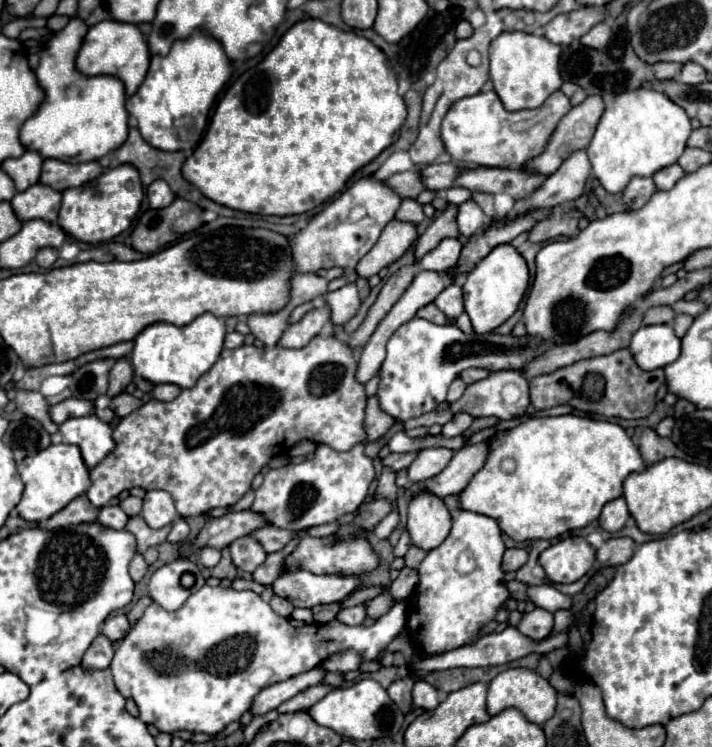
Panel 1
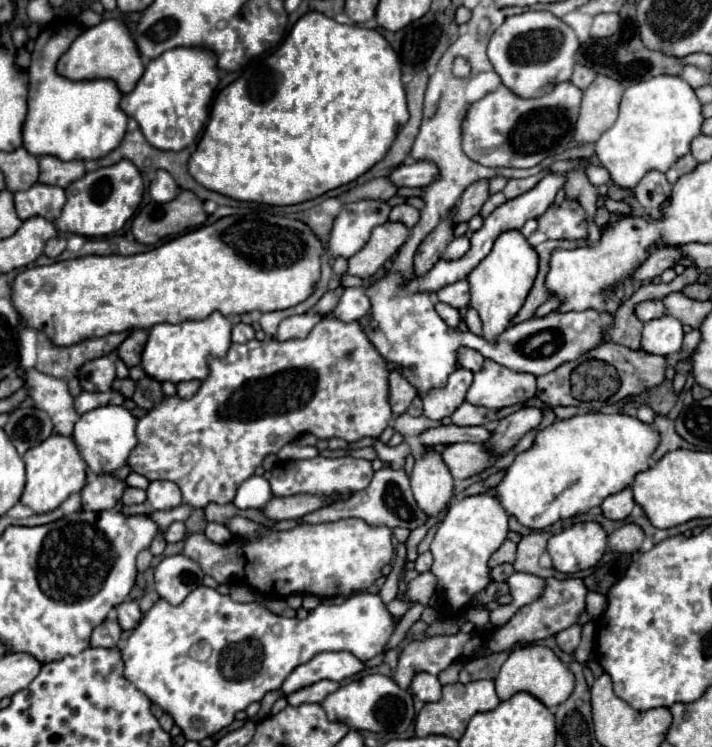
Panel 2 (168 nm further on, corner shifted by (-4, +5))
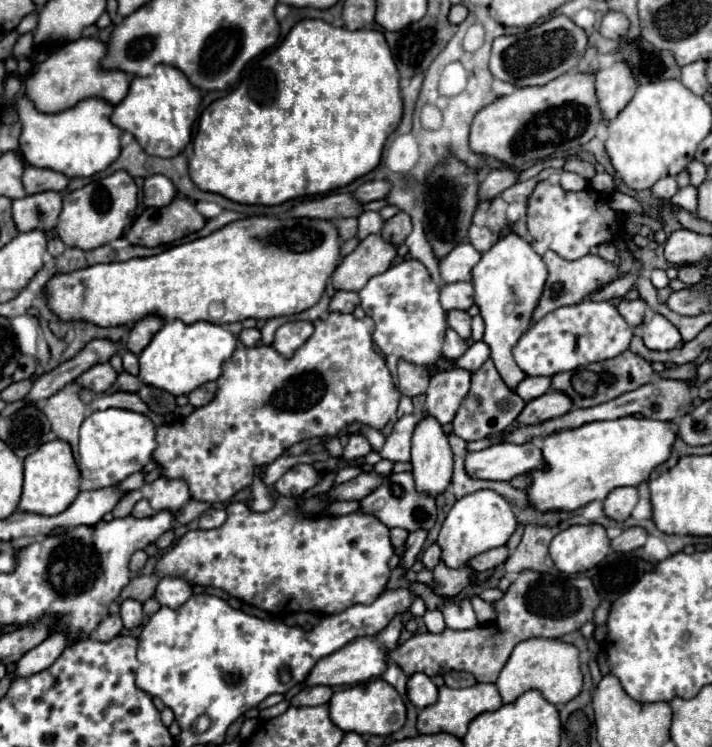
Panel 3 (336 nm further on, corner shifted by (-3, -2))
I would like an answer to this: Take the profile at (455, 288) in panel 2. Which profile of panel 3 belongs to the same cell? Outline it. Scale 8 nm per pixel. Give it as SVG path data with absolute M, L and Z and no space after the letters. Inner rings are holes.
M453 282L441 290L441 306L449 310L467 310L473 306L473 286L471 282Z

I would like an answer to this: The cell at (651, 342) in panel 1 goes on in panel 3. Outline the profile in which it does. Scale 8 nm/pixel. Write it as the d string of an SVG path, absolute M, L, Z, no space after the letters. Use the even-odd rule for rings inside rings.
M655 314L643 326L643 342L649 350L673 350L681 344L681 334L667 318Z

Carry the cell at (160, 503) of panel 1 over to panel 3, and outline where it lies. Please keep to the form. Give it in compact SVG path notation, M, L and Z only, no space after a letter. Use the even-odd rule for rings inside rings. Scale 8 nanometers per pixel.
M161 476L151 484L151 488L153 488L153 498L149 502L155 512L161 512L161 510L177 512L183 504L191 500L189 488L183 480L171 480Z

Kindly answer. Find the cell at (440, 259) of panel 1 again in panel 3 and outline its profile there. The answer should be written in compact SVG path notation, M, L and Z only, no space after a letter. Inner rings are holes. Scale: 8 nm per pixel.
M463 242L457 244L441 262L439 270L445 282L461 282L461 280L471 280L471 270L473 266L481 260L481 252L473 248L473 244Z

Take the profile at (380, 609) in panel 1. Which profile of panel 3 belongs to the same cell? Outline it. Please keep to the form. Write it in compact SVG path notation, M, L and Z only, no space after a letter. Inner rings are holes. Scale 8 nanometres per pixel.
M439 562L437 568L433 570L433 580L435 580L433 592L437 596L455 596L469 584L471 574L473 574L471 568L453 570L453 568L447 568L443 562Z

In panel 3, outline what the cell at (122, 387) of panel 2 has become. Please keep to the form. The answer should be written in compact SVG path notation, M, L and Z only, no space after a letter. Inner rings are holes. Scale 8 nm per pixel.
M127 372L119 374L115 384L111 386L109 392L137 392L141 388L141 380L137 376L131 376Z

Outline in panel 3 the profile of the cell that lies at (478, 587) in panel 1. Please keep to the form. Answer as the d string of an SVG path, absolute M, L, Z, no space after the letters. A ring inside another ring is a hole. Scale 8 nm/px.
M477 490L473 494L467 494L455 502L441 526L437 538L437 544L441 546L441 560L449 568L467 568L473 556L497 546L505 546L515 528L517 520L513 516L511 504L503 496L493 490Z

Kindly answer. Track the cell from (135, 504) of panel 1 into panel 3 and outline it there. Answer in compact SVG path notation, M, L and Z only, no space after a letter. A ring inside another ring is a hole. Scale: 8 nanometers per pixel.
M141 490L127 492L127 494L119 500L119 504L113 508L113 516L115 516L115 518L125 518L125 516L129 516L131 510L133 510L133 506L135 506L141 498L143 498Z

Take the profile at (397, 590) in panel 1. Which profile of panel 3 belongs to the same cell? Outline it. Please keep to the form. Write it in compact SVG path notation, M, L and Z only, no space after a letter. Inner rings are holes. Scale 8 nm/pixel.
M431 544L425 552L423 552L423 566L427 570L435 570L435 566L439 564L439 556L441 556L441 548L435 544Z

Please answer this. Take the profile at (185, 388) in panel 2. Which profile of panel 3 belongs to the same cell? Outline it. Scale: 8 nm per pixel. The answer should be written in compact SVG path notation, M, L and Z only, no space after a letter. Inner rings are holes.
M207 382L207 384L195 388L195 390L189 394L189 404L195 406L195 408L199 408L199 406L207 404L207 402L215 396L215 392L217 392L217 384L215 384L215 382Z

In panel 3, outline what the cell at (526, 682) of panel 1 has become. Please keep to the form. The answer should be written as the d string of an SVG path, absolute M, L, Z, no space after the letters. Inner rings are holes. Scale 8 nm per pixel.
M525 640L523 644L515 646L495 684L503 704L517 700L527 690L539 690L543 698L555 706L567 704L581 692L583 686L583 676L579 670L579 650L561 640Z

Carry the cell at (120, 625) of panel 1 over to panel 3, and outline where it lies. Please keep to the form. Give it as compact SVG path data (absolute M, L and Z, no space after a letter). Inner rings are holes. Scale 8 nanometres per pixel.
M125 600L121 604L121 620L123 620L123 626L127 630L133 630L137 626L143 624L143 612L141 612L141 604L137 600Z

